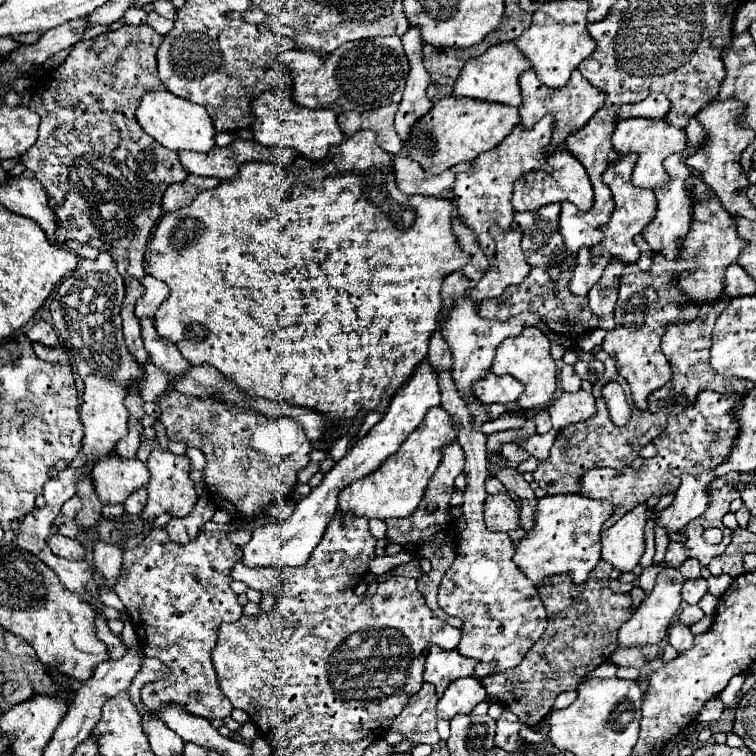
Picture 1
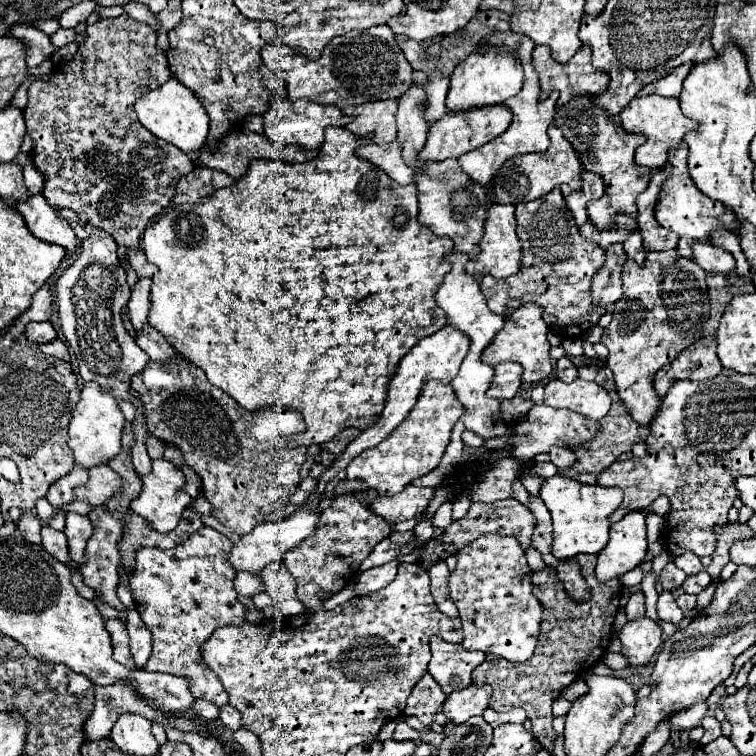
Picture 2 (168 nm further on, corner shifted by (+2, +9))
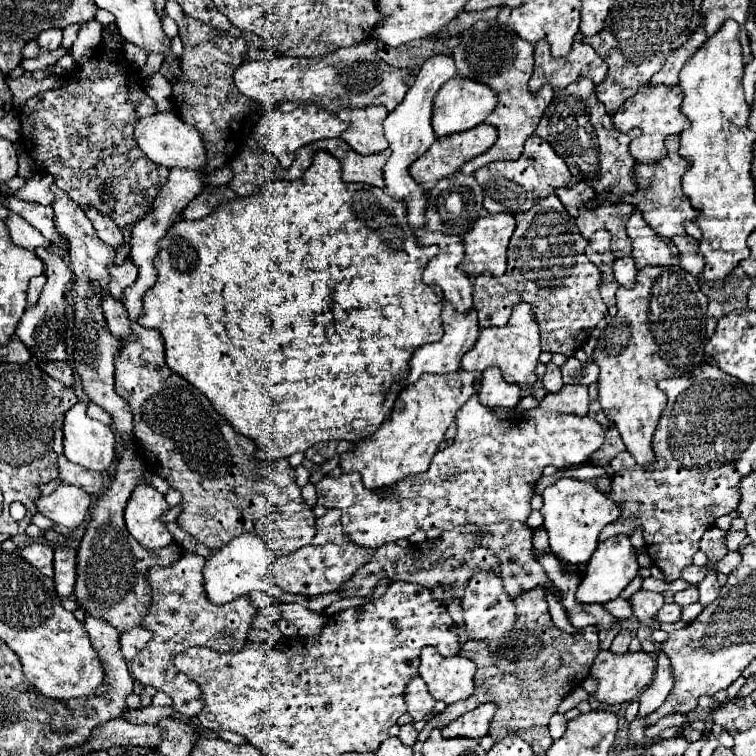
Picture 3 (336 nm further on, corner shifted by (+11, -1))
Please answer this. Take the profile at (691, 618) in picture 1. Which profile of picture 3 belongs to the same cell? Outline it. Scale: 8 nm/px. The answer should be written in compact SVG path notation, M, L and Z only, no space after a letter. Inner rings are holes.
M670 602L660 608L660 614L656 614L656 622L678 622L680 620L680 606Z

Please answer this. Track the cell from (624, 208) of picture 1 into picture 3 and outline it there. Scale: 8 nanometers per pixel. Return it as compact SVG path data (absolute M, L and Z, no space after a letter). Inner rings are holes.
M578 78L566 88L554 92L554 98L544 110L536 134L556 150L556 154L568 164L574 178L590 184L596 190L598 202L618 202L620 196L636 190L632 178L634 158L630 156L628 146L636 136L640 136L640 130L620 134L612 126L612 116L596 98L594 82L590 78Z

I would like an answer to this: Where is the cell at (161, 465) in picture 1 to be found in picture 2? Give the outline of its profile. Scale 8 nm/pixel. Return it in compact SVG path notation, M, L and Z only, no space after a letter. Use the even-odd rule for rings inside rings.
M159 458L159 460L153 460L153 472L151 472L149 476L145 476L143 480L145 480L145 482L143 482L143 490L141 490L139 498L135 498L135 500L131 502L131 510L133 510L135 514L139 514L141 518L149 520L149 524L151 524L155 530L159 530L159 532L169 532L169 530L173 530L173 528L177 526L177 522L179 522L183 510L185 510L185 508L191 504L191 500L193 500L193 498L183 490L185 484L187 484L183 472L181 472L173 462Z

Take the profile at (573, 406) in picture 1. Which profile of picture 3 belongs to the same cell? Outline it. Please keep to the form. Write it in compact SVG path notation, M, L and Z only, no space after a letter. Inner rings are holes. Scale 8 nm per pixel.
M582 384L564 386L556 394L546 394L546 398L540 402L540 408L552 410L552 412L586 416L586 412L588 412L588 388Z

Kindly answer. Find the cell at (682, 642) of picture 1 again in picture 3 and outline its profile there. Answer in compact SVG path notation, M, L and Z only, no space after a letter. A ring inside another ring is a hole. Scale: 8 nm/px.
M638 590L630 596L630 604L634 610L634 616L646 624L654 626L654 616L664 604L664 596L660 592L648 592L648 590Z

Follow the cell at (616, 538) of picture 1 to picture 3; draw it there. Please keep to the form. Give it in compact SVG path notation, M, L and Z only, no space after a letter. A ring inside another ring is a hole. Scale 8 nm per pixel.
M616 536L616 538L608 538L606 542L600 542L596 552L590 558L586 570L588 572L584 576L584 582L580 582L578 592L576 592L576 600L580 604L606 604L606 602L618 598L620 592L634 580L634 576L638 572L638 562L632 552L630 538Z

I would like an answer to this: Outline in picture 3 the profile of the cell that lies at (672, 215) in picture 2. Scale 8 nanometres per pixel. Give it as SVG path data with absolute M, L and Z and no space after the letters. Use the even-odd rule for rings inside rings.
M668 136L666 148L668 148L668 154L658 162L650 162L650 164L636 162L634 178L636 178L638 190L634 194L628 194L624 200L632 202L642 212L644 220L650 224L652 230L656 230L664 238L672 238L678 234L686 234L682 222L696 218L698 210L694 210L690 206L688 198L682 192L682 186L680 186L680 178L684 176L684 170L688 168L688 164L678 154L678 136Z

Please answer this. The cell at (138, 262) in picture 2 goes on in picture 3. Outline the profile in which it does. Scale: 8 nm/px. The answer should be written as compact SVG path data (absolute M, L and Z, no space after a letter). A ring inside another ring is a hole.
M88 206L88 208L84 210L84 214L86 214L88 220L92 222L92 226L94 226L94 230L96 230L96 234L98 234L100 240L104 240L106 244L110 244L110 246L114 246L114 248L118 248L118 246L124 244L124 236L122 236L122 232L120 232L120 228L112 222L112 218L100 214L98 210L92 210L92 206Z

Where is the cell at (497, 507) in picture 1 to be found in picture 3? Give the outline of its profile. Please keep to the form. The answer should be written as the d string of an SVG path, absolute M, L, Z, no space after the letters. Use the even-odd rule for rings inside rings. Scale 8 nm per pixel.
M500 522L492 526L464 524L450 532L442 532L436 540L424 540L422 544L410 544L406 548L400 548L398 544L384 544L374 552L370 562L360 566L360 570L356 570L356 574L338 588L338 592L342 598L358 596L370 600L378 582L386 578L388 582L412 582L426 588L440 584L444 586L444 604L450 604L452 598L460 600L464 596L462 590L468 584L468 578L472 578L472 570L500 574L504 592L510 598L516 598L536 586L544 586L556 596L556 600L560 600L560 592L552 586L544 568L532 556L532 530L522 522Z

